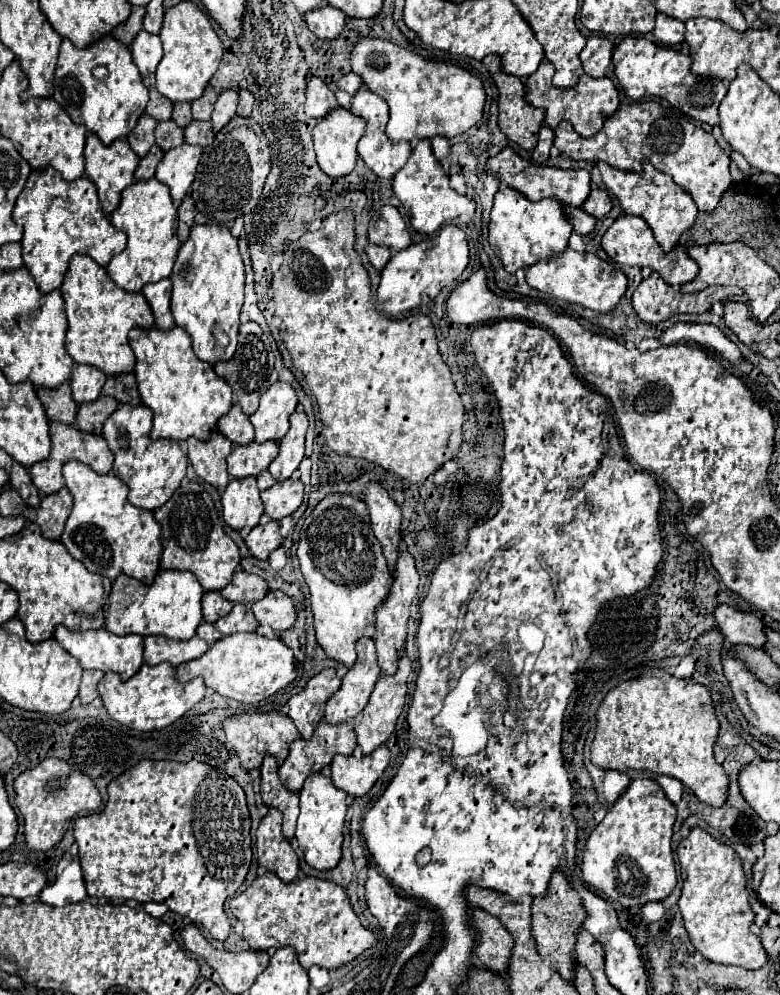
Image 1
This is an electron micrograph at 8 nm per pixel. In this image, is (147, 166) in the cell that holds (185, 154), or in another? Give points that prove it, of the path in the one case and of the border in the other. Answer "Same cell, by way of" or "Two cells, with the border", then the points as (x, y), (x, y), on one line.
Two cells, with the border (155, 178), (155, 172), (158, 163), (160, 163), (160, 161), (162, 161), (162, 159), (164, 158), (165, 152)

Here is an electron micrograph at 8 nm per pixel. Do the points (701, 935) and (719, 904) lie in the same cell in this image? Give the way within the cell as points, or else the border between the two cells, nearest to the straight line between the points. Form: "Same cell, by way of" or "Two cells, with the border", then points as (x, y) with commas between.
Same cell, by way of (712, 919)

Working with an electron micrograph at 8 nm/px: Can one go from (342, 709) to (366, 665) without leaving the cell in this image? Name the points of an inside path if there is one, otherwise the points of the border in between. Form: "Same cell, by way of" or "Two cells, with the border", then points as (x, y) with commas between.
Same cell, by way of (346, 684)

